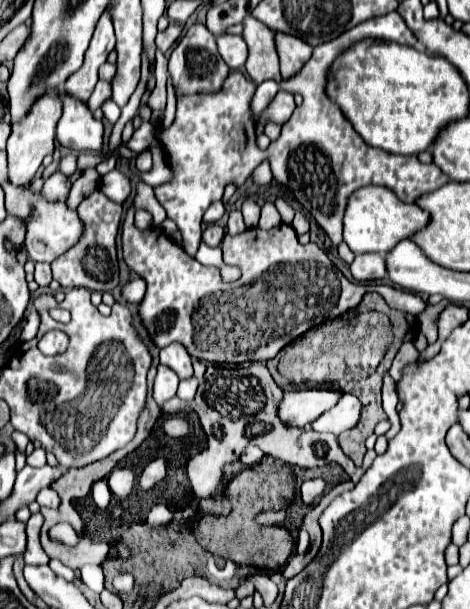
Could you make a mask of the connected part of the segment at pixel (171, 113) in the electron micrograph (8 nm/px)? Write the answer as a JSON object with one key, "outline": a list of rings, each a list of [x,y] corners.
{"outline":[[[169,76],[167,80],[167,103],[165,108],[165,118],[158,133],[163,132],[164,130],[166,130],[166,128],[168,128],[172,124],[175,118],[175,113],[176,113],[176,96],[171,78]]]}

